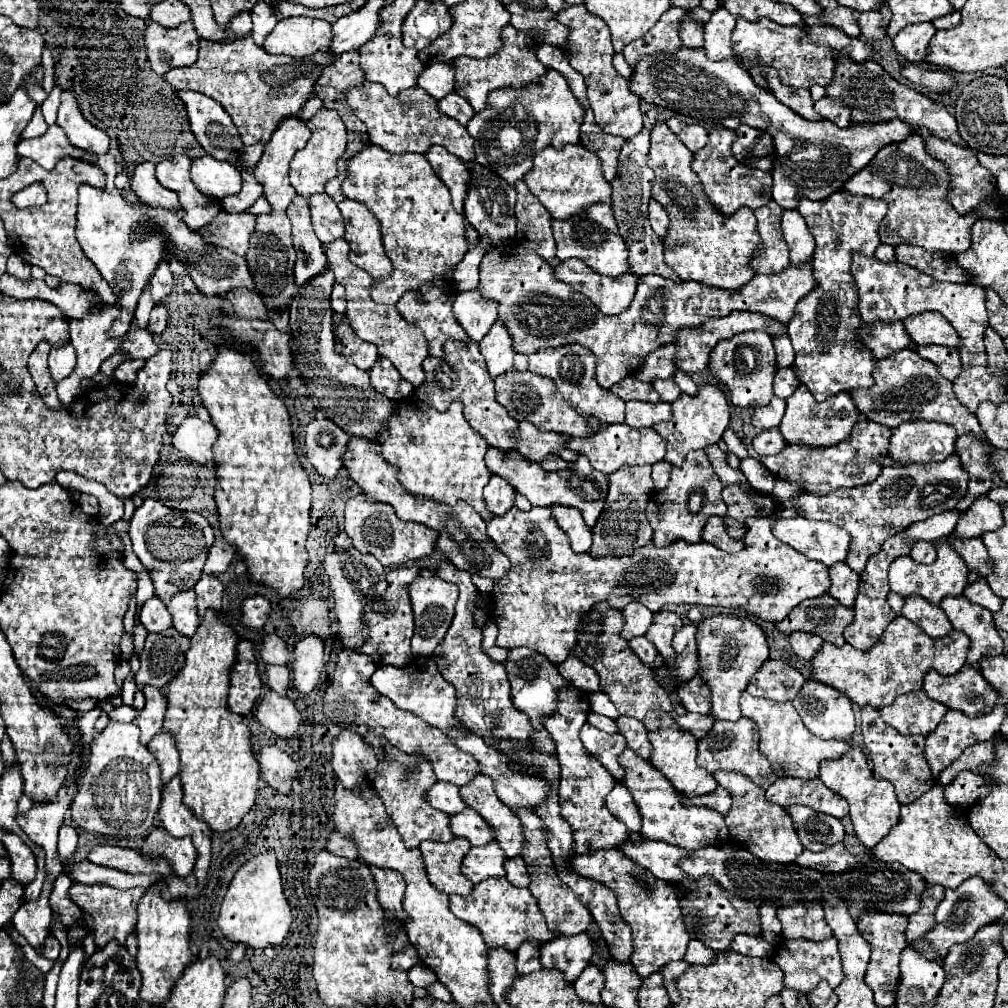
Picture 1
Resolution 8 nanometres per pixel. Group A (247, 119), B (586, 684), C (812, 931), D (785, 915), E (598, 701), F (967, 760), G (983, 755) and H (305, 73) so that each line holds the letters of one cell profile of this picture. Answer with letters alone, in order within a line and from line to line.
A H
B
C D
E
F G

